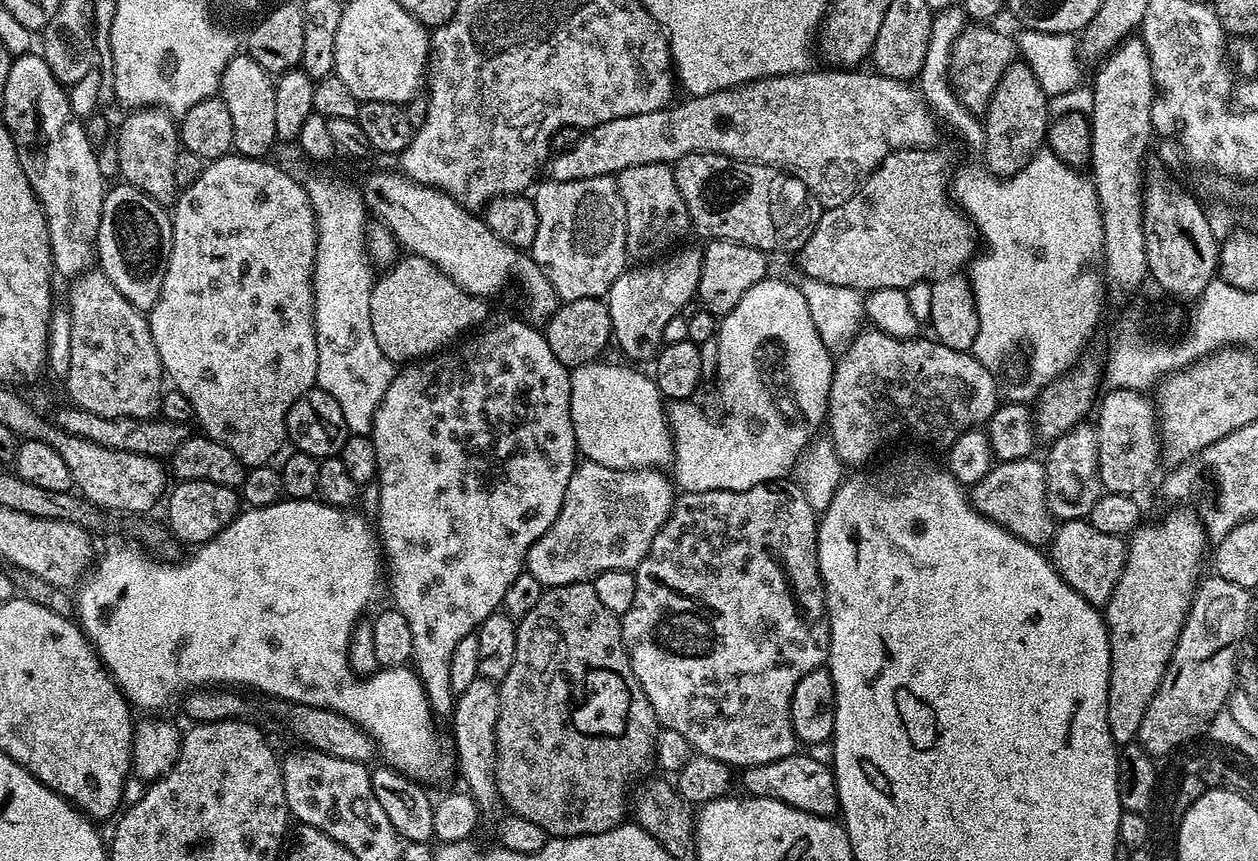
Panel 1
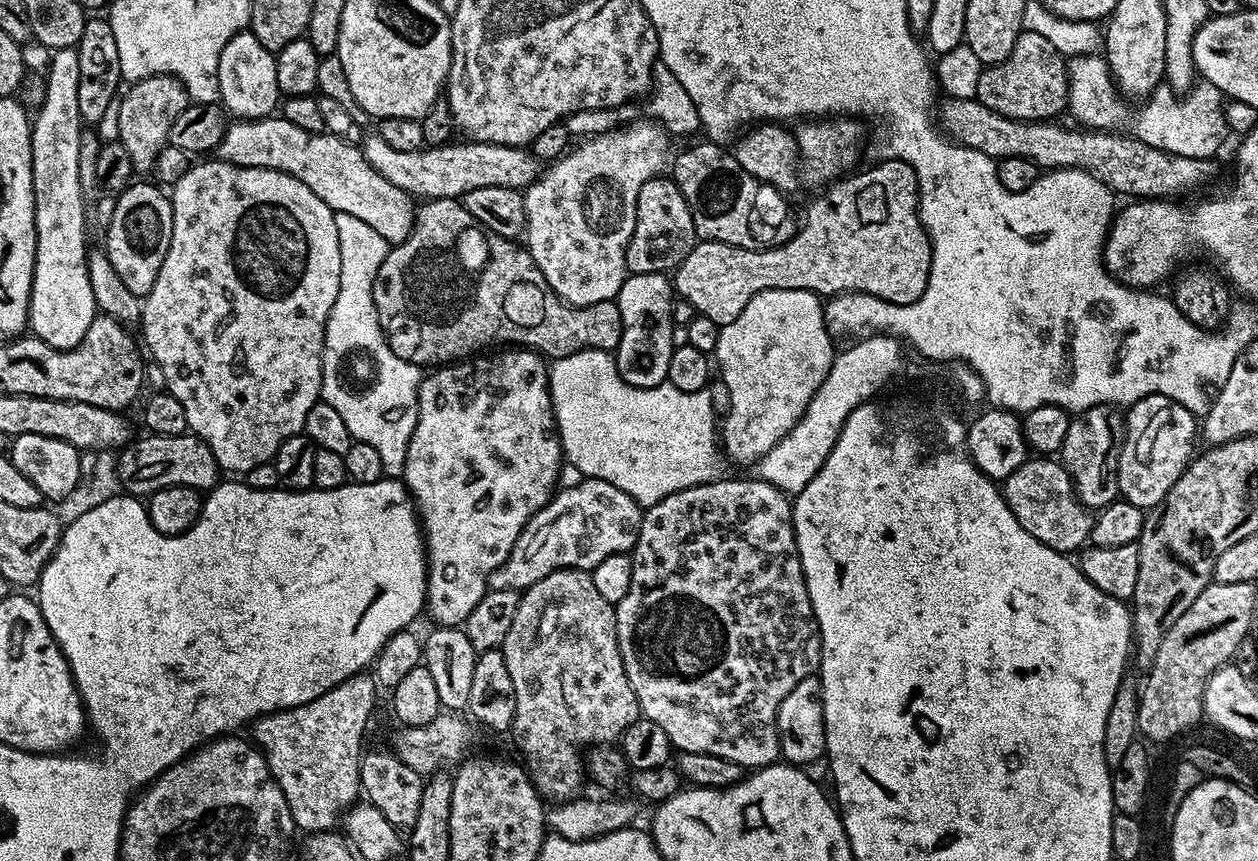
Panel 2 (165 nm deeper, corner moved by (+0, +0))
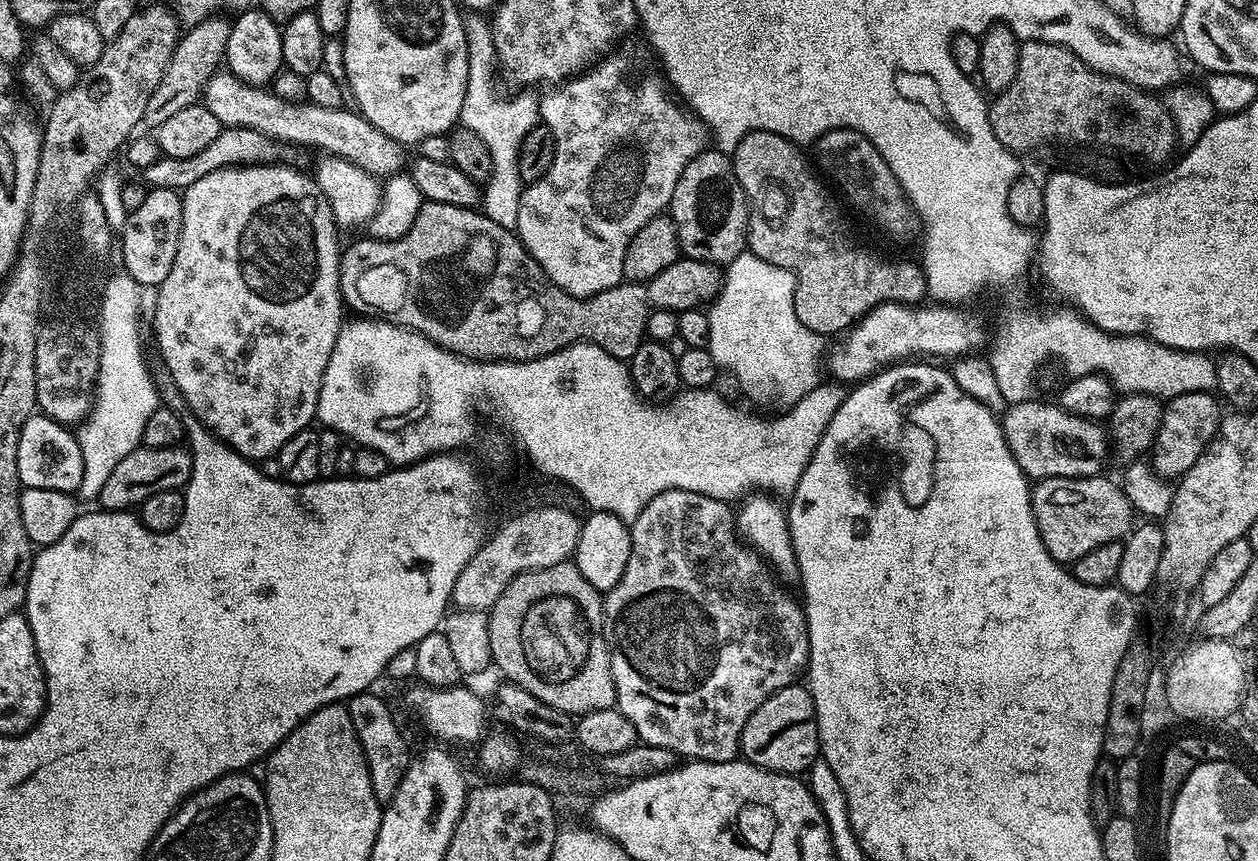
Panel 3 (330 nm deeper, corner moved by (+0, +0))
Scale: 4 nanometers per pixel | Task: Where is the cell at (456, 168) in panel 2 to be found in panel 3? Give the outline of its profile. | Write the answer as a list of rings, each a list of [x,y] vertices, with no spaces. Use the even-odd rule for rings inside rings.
[[[227,70],[217,71],[216,75],[209,80],[208,85],[204,88],[202,102],[208,107],[210,114],[214,114],[214,118],[218,118],[221,126],[254,128],[281,142],[287,143],[288,141],[292,144],[306,144],[310,148],[321,148],[324,154],[341,156],[343,160],[354,162],[354,166],[366,170],[371,176],[377,178],[395,176],[403,173],[406,168],[406,160],[404,164],[405,145],[399,144],[397,140],[386,134],[382,134],[382,130],[378,130],[378,126],[374,126],[365,116],[361,116],[359,111],[351,110],[352,112],[348,112],[347,107],[338,110],[326,110],[326,106],[307,102],[302,104],[282,102],[282,98],[275,96],[267,87],[244,84],[237,76],[232,75]]]

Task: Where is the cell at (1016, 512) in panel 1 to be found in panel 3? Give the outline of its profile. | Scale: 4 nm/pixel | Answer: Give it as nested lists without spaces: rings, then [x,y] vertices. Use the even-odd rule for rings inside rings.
[[[1107,475],[1099,476],[1075,476],[1074,478],[1046,478],[1045,480],[1035,481],[1032,493],[1032,513],[1034,514],[1034,522],[1038,526],[1038,534],[1042,538],[1042,542],[1046,546],[1046,550],[1060,564],[1071,566],[1078,558],[1082,558],[1082,554],[1088,553],[1089,550],[1094,550],[1094,546],[1102,546],[1102,542],[1112,542],[1114,540],[1124,540],[1127,537],[1130,529],[1133,527],[1134,509],[1132,503],[1126,498],[1123,487],[1119,483],[1116,484],[1112,480],[1107,480]]]

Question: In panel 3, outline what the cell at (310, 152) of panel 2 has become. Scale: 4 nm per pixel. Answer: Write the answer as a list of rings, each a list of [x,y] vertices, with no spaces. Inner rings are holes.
[[[221,127],[218,138],[209,142],[199,154],[191,158],[170,158],[161,155],[160,159],[148,168],[143,169],[142,176],[149,180],[152,188],[175,188],[183,190],[194,186],[198,178],[206,178],[206,174],[214,174],[214,170],[235,168],[237,166],[251,166],[254,164],[274,164],[281,159],[281,141],[273,136],[259,132],[254,128]]]

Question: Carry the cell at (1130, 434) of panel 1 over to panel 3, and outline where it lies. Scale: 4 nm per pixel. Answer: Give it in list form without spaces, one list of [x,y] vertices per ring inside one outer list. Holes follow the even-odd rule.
[[[1212,392],[1182,394],[1167,401],[1156,440],[1150,449],[1150,467],[1157,476],[1179,478],[1190,470],[1190,466],[1194,466],[1194,462],[1198,462],[1208,447],[1209,440],[1215,440],[1216,433],[1220,430],[1222,411],[1220,412],[1219,403],[1221,401]]]

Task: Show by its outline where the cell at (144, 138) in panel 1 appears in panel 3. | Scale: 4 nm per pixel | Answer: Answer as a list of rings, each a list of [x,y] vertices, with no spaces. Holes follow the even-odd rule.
[[[220,19],[201,20],[200,23],[191,25],[181,35],[166,66],[166,74],[162,74],[162,82],[158,82],[158,90],[154,90],[154,94],[150,94],[150,102],[146,102],[143,118],[145,125],[155,126],[166,122],[166,118],[171,118],[177,110],[182,110],[182,106],[195,104],[203,97],[205,86],[225,63],[228,51],[232,25],[227,19],[225,21]]]

